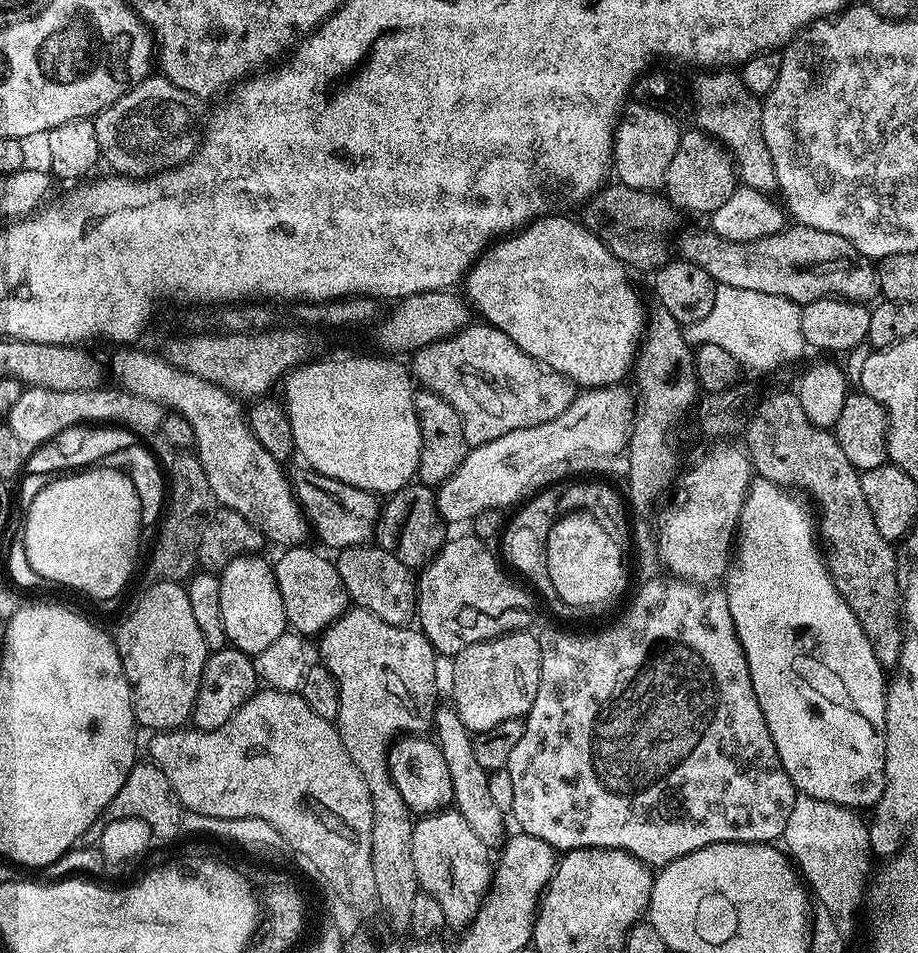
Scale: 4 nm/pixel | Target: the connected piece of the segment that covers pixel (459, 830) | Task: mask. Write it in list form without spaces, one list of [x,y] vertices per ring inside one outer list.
[[[441,810],[438,812],[429,812],[421,815],[419,819],[413,823],[412,826],[412,857],[414,858],[414,870],[416,871],[417,885],[423,891],[430,893],[434,898],[438,898],[438,906],[442,906],[442,914],[445,921],[450,925],[453,924],[457,930],[463,929],[465,926],[471,924],[472,919],[476,916],[476,912],[480,908],[480,902],[484,899],[484,893],[488,891],[492,883],[492,869],[493,865],[490,863],[490,856],[488,860],[488,852],[490,852],[489,845],[482,842],[482,838],[478,838],[478,834],[474,834],[474,830],[470,830],[470,826],[466,822],[466,818],[462,818],[462,814],[455,810]]]

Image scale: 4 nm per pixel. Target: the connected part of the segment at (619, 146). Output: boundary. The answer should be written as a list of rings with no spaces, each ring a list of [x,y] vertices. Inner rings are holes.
[[[632,102],[623,109],[612,138],[612,162],[615,179],[627,187],[652,192],[663,185],[666,170],[674,159],[674,150],[682,131],[676,125],[675,115],[652,107],[647,102]]]

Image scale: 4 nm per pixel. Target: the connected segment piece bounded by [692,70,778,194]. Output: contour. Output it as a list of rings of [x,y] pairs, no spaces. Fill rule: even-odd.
[[[704,70],[700,77],[692,84],[692,116],[696,119],[695,127],[712,137],[726,149],[729,157],[734,161],[735,171],[742,181],[743,187],[753,188],[765,194],[777,191],[774,162],[770,158],[770,150],[766,150],[766,138],[762,134],[762,100],[754,96],[742,82],[739,71],[736,70]]]

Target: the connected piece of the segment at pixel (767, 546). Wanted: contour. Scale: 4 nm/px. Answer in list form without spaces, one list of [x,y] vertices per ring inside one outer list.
[[[753,479],[748,486],[748,497],[740,511],[738,525],[738,543],[734,548],[734,559],[726,573],[722,591],[728,596],[730,618],[734,618],[736,633],[740,639],[742,650],[746,654],[746,662],[750,666],[750,682],[754,686],[754,698],[758,698],[758,706],[762,706],[762,714],[766,718],[766,726],[770,726],[770,738],[774,738],[774,750],[778,750],[778,758],[796,788],[797,793],[815,800],[825,800],[853,810],[871,809],[882,798],[882,790],[886,782],[886,670],[878,662],[872,649],[870,638],[866,638],[866,630],[858,622],[854,610],[846,602],[838,590],[829,571],[825,553],[816,545],[818,542],[818,524],[812,521],[808,508],[783,484],[774,481]]]

